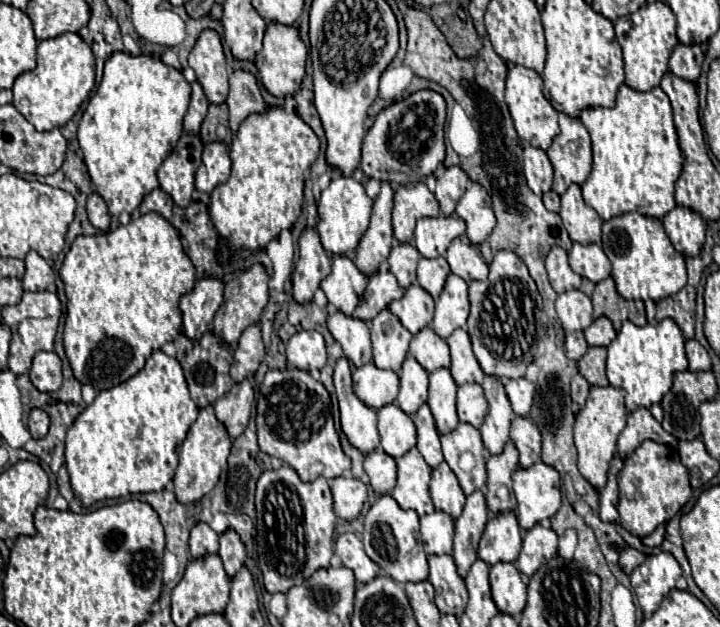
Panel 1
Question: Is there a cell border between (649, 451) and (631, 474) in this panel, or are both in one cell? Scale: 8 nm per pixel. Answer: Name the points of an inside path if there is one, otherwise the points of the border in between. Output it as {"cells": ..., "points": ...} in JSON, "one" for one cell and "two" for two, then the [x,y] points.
{"cells":"one","points":[[649,466]]}

